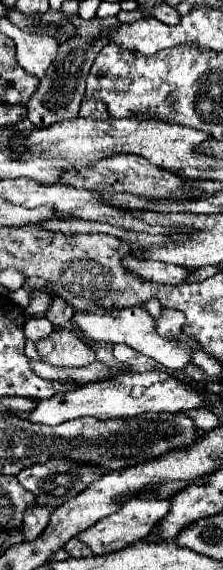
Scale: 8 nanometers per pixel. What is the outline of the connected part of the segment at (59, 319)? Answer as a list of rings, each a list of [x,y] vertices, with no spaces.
[[[53,298],[53,306],[47,312],[47,318],[55,324],[55,326],[63,326],[65,322],[71,320],[71,308],[63,298]]]

